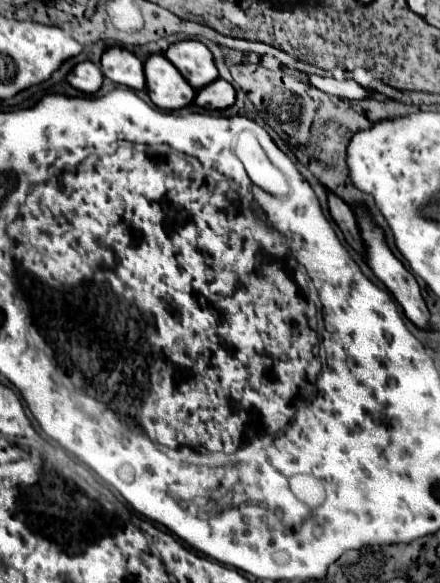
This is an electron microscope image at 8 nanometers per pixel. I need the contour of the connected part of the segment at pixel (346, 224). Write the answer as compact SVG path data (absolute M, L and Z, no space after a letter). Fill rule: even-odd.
M327 189L327 203L329 203L329 211L331 211L331 217L337 221L337 225L341 227L347 243L359 251L363 255L363 241L359 237L359 231L357 231L357 225L355 225L355 215L351 211L351 207L339 199L333 191Z

